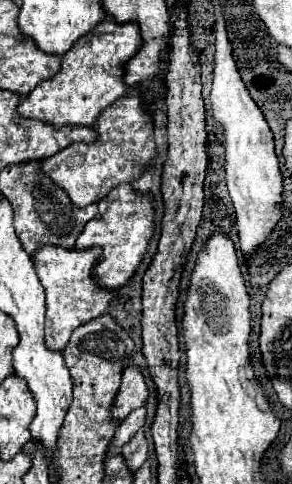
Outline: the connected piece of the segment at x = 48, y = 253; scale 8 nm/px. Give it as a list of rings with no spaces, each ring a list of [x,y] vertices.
[[[42,246],[38,254],[32,256],[38,278],[46,290],[46,346],[50,350],[64,350],[70,334],[78,326],[108,312],[108,306],[116,294],[100,288],[94,280],[92,270],[100,256],[102,252],[98,248],[66,250],[60,246]]]

